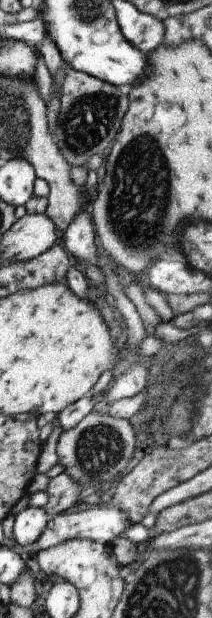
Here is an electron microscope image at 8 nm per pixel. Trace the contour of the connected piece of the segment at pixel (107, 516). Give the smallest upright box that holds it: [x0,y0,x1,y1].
[36,505,132,552]

